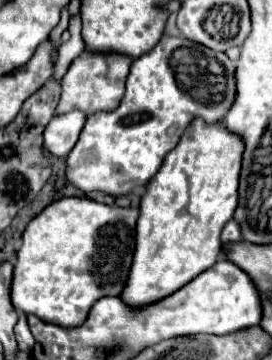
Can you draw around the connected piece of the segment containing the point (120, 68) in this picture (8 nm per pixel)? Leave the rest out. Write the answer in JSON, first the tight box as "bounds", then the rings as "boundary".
{"bounds":[55,52,131,118],"boundary":[[[81,52],[69,66],[67,74],[61,80],[61,98],[55,114],[67,114],[71,110],[81,110],[87,118],[97,112],[111,112],[119,106],[125,92],[125,78],[129,74],[131,58],[123,58],[121,54],[91,54]]]}

